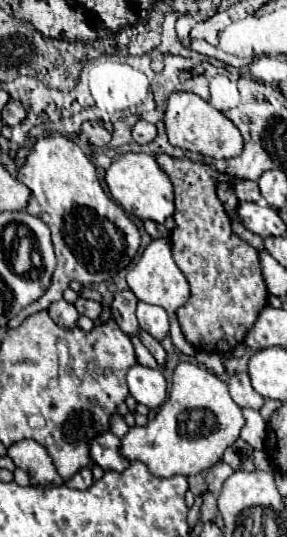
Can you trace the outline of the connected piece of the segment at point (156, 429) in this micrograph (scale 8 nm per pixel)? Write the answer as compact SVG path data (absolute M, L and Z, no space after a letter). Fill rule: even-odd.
M180 363L172 375L168 401L146 427L132 427L122 439L122 455L148 465L158 477L198 475L216 465L226 447L240 437L244 427L242 409L232 401L228 385L204 367Z

